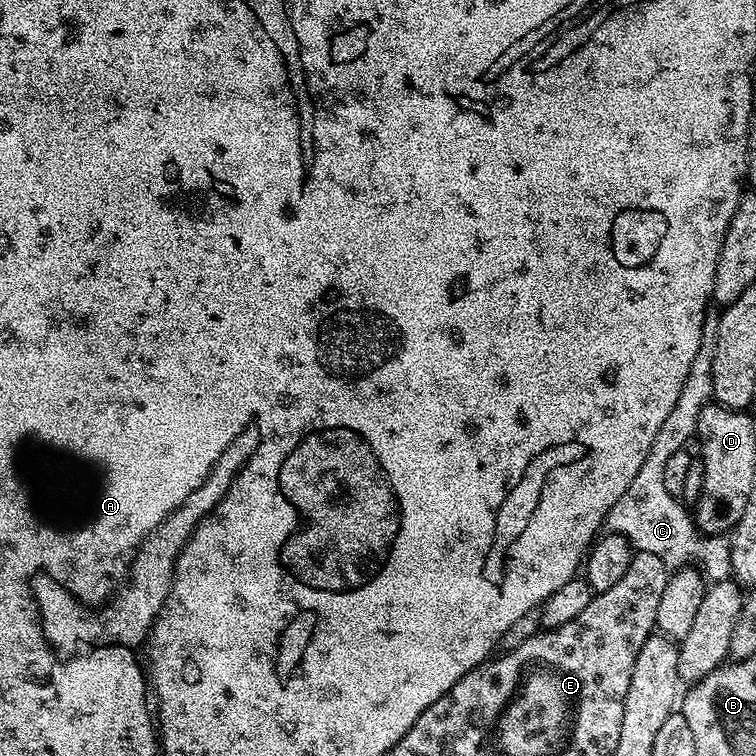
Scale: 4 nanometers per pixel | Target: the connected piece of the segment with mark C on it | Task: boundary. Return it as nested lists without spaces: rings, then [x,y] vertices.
[[[710,304],[704,311],[702,342],[698,346],[694,362],[690,362],[690,374],[686,374],[686,382],[682,382],[678,402],[674,402],[666,422],[662,422],[658,429],[658,435],[654,437],[654,446],[650,446],[650,454],[646,454],[646,462],[642,462],[634,482],[630,482],[630,486],[626,486],[626,494],[622,494],[622,498],[618,498],[614,506],[610,506],[610,514],[606,521],[607,531],[628,537],[636,552],[658,554],[658,558],[662,558],[669,570],[688,565],[695,566],[712,582],[729,579],[732,571],[732,545],[727,535],[702,538],[694,523],[693,513],[689,509],[687,512],[678,497],[666,490],[666,458],[670,458],[670,454],[674,454],[679,448],[689,447],[688,439],[696,436],[700,412],[712,400],[714,353],[718,346],[720,313],[721,309],[714,304]]]

